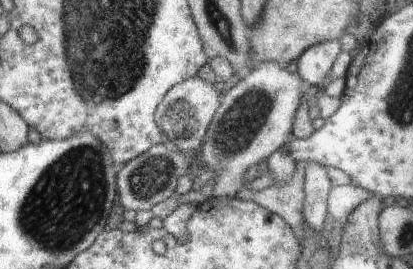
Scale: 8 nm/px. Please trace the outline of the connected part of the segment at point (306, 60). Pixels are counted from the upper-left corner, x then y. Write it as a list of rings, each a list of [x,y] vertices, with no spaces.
[[[338,39],[308,47],[297,59],[298,75],[307,86],[313,89],[318,87],[329,74],[341,51]]]

